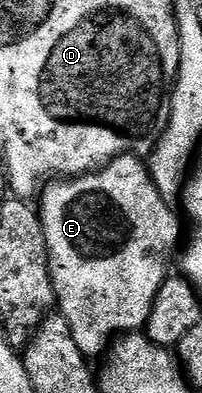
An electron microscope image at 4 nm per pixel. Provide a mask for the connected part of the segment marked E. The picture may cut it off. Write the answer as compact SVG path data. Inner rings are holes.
M131 154L106 162L96 172L50 181L40 191L40 202L39 213L43 236L47 240L56 309L67 320L71 336L82 353L86 356L104 355L114 339L140 331L151 316L151 304L155 304L159 288L170 277L169 257L177 241L178 246L182 241L183 226L181 230L169 208L170 203L158 192L148 165Z

